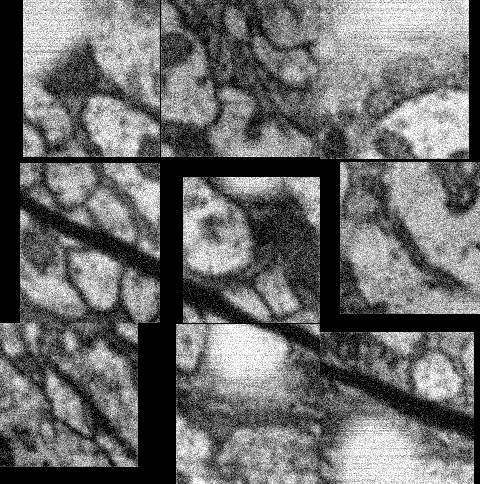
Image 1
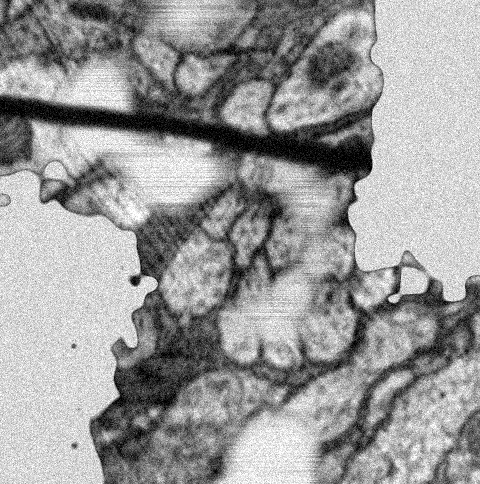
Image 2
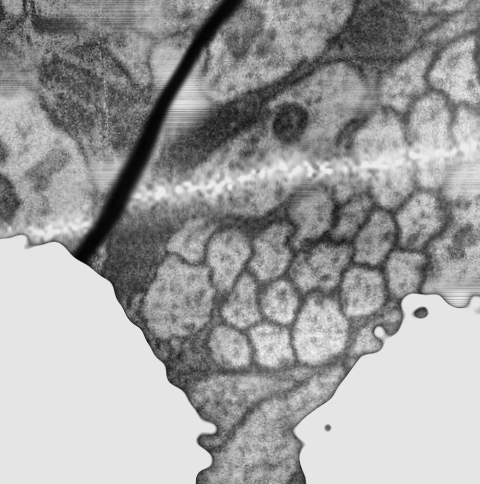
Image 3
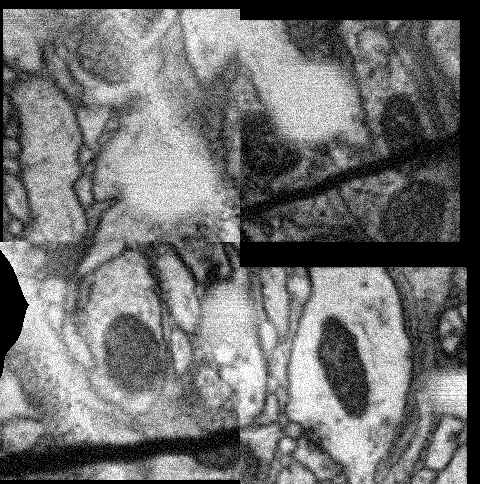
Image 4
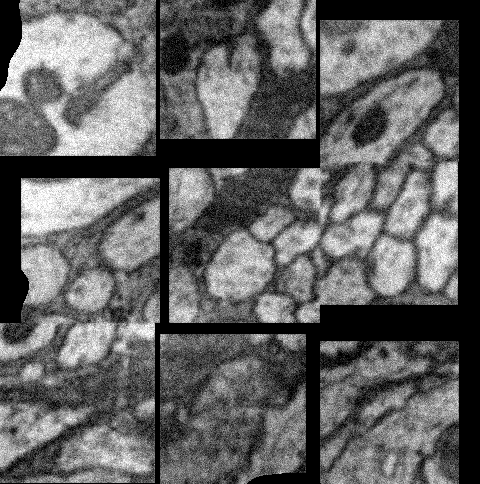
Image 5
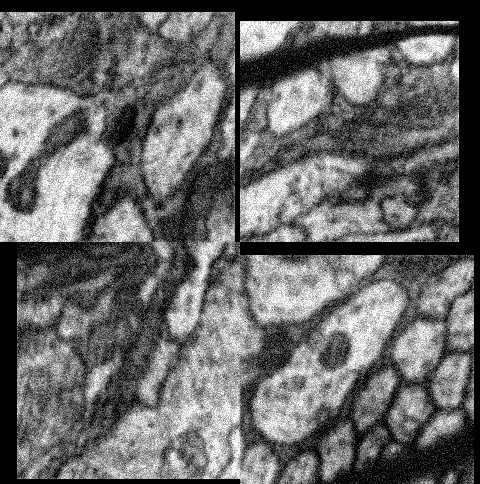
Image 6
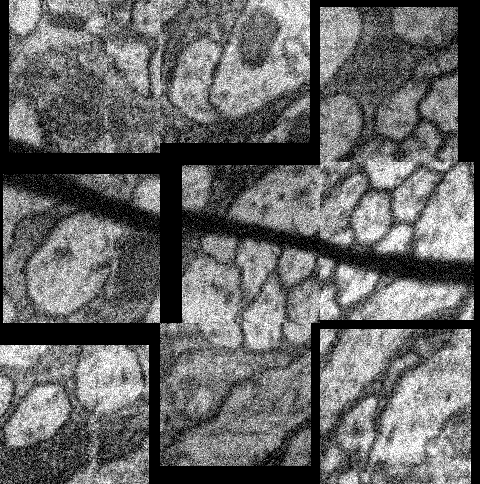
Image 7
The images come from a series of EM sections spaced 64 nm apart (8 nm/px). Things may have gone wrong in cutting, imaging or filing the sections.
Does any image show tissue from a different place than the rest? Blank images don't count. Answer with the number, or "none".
4

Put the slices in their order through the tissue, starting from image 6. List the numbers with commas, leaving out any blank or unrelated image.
6, 1, 5, 2, 3, 7

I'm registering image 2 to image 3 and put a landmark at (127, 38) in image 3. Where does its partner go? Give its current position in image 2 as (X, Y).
(150, 50)

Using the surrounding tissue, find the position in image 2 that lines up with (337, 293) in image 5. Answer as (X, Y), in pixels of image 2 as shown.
(330, 320)

